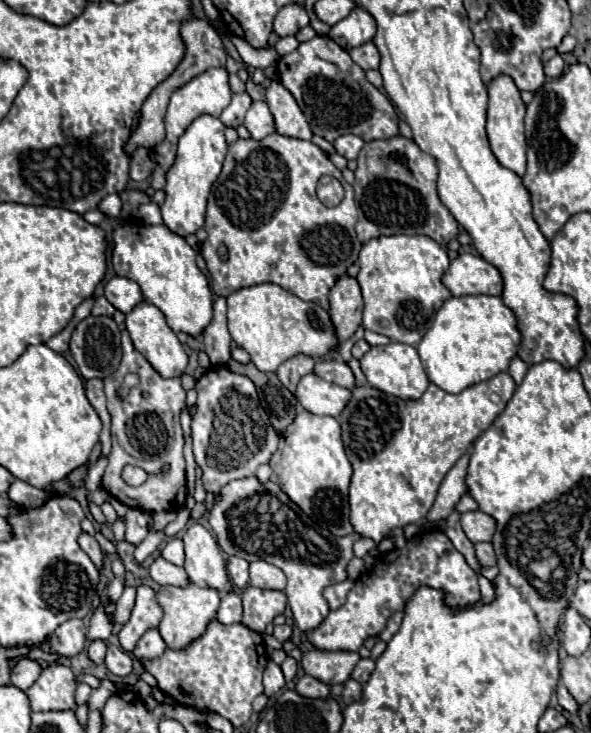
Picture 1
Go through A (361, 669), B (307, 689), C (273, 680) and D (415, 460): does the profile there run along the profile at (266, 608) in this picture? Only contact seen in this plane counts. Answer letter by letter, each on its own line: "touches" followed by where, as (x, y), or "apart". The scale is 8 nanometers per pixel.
A: apart
B: apart
C: apart
D: apart

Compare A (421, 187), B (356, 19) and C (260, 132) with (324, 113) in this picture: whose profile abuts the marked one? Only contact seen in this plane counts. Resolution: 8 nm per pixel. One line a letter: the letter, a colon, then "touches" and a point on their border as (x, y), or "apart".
A: touches (381, 139)
B: touches (337, 44)
C: apart

